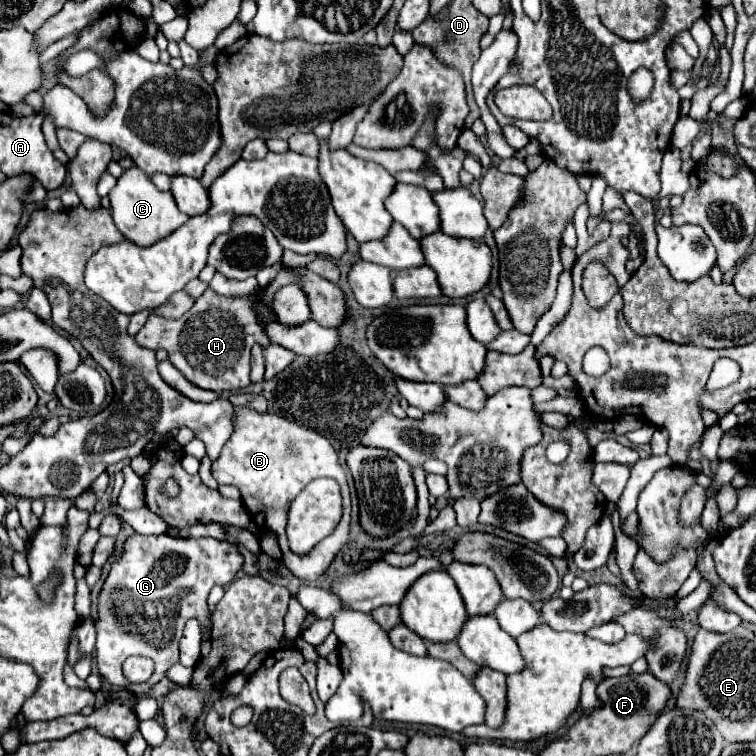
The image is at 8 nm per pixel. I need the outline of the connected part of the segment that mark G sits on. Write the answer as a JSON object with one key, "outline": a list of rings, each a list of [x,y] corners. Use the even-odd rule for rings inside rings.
{"outline":[[[131,535],[123,543],[123,551],[115,555],[115,561],[111,565],[111,571],[103,583],[103,589],[97,597],[97,667],[105,681],[109,681],[115,687],[123,687],[127,691],[133,691],[135,695],[147,693],[155,683],[159,683],[165,673],[179,661],[179,639],[183,637],[185,621],[191,617],[197,617],[201,621],[201,627],[209,621],[207,611],[207,595],[215,585],[227,585],[233,581],[237,571],[243,565],[243,555],[237,551],[235,545],[227,541],[219,541],[213,537],[201,537],[201,539],[183,539],[183,537],[171,537],[171,535]],[[141,655],[155,661],[155,673],[145,683],[129,683],[123,677],[121,665],[127,657]]]}

